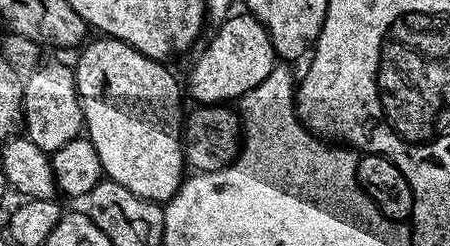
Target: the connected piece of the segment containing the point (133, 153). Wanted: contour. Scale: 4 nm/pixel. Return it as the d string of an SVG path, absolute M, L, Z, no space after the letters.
M93 37L88 40L80 48L79 54L81 56L78 57L77 63L75 62L75 74L77 76L77 92L79 93L79 97L81 98L81 108L83 109L83 117L85 118L84 130L87 132L88 139L95 145L95 153L99 153L99 161L101 162L101 170L104 172L106 176L110 179L114 179L119 185L123 185L123 189L131 189L131 193L135 193L139 197L143 197L144 199L149 199L153 203L160 203L162 205L168 204L169 200L176 195L177 191L180 189L183 180L187 175L187 164L185 161L185 149L183 146L183 110L181 111L181 91L183 95L183 87L177 84L177 79L172 75L171 72L168 71L166 64L164 62L158 61L156 59L152 59L151 57L147 57L143 53L139 53L136 51L131 45L127 45L123 41L119 41L118 39L110 39L108 37Z

